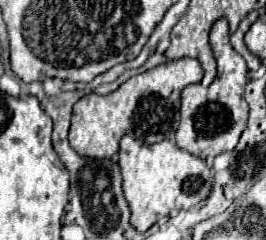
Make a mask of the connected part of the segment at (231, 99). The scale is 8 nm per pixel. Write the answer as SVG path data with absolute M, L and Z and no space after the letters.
M217 19L213 23L209 33L209 43L217 59L217 77L209 87L189 85L183 89L181 123L175 133L177 145L199 159L233 151L247 125L247 115L249 115L247 101L243 99L243 91L247 85L247 65L245 65L245 59L229 43L229 25L225 19Z

